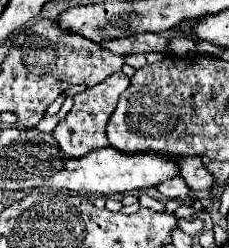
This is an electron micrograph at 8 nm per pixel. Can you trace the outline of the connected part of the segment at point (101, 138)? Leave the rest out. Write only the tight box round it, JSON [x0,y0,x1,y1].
[53,71,129,157]

